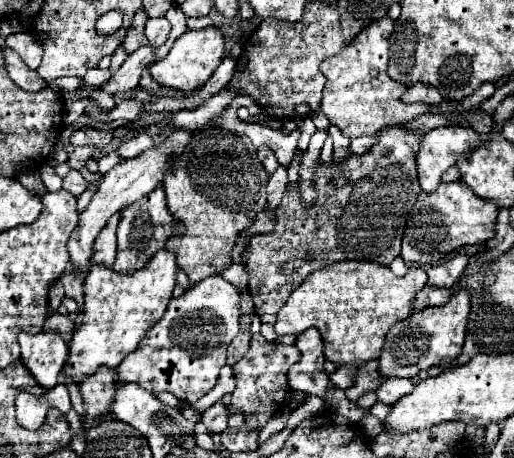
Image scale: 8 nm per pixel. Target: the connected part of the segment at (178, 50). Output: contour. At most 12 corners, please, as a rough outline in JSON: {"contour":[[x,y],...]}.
{"contour":[[218,27],[186,31],[148,73],[190,93],[224,59]]}

